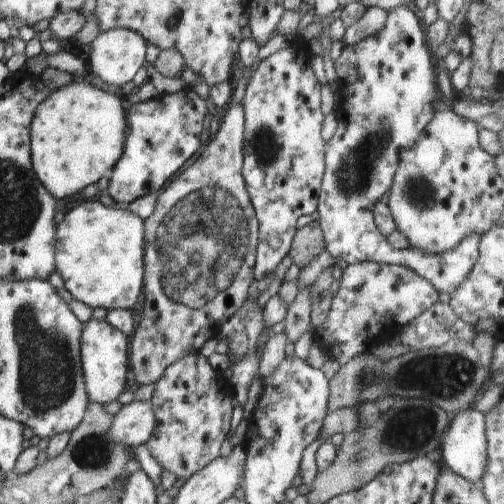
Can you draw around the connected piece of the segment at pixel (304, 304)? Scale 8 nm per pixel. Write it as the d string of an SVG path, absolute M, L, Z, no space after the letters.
M311 286L299 289L296 298L289 304L287 315L284 317L284 333L288 340L295 340L311 328Z

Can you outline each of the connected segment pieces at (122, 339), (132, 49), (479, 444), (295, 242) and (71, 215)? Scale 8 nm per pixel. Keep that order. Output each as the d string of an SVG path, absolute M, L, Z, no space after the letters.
M92 317L83 323L80 350L88 402L104 406L112 400L117 400L124 392L126 372L130 369L129 349L130 340L127 336L110 326L106 319L98 320Z
M122 27L101 32L90 45L88 71L96 74L102 82L116 86L116 88L121 88L126 82L130 82L136 72L144 66L146 48L148 47L143 36Z
M467 408L462 412L457 412L441 442L442 460L448 468L451 468L456 474L459 474L479 488L481 478L484 474L487 459L487 438L485 435L485 418L484 414L475 408Z
M312 220L293 236L289 255L299 268L308 266L316 256L325 250L325 240L318 220Z
M89 200L66 210L55 230L55 270L62 276L72 298L90 308L132 310L143 291L145 224L120 208L108 208L99 200Z

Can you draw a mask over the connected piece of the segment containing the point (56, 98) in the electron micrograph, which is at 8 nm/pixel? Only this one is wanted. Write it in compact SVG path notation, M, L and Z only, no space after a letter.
M83 79L51 91L36 107L29 128L32 168L56 200L74 196L88 184L98 182L123 156L126 111L117 95Z

